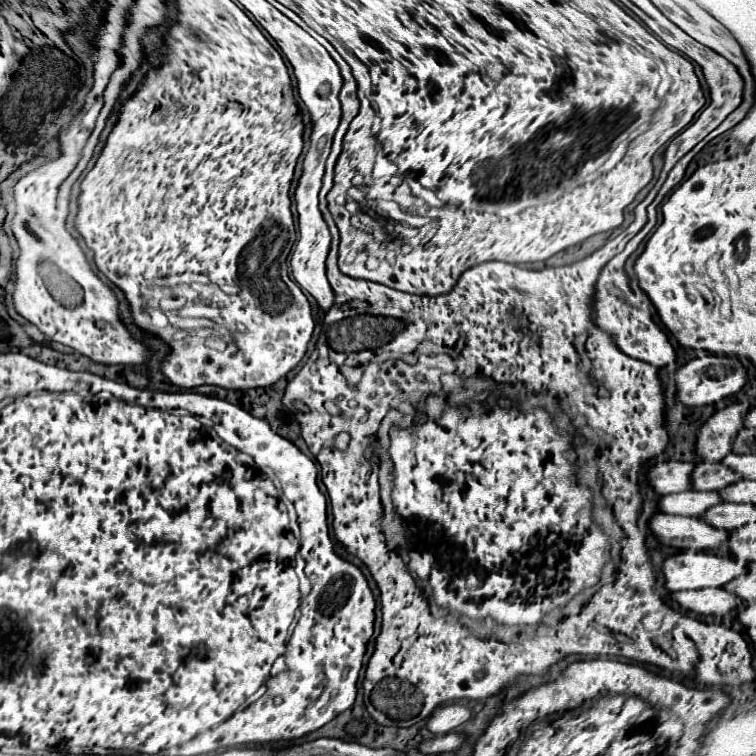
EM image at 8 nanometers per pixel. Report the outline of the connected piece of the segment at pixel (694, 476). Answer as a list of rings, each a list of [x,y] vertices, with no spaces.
[[[699,462],[691,472],[691,488],[695,486],[699,490],[711,490],[711,488],[717,490],[735,480],[741,480],[741,476],[737,476],[721,462]]]

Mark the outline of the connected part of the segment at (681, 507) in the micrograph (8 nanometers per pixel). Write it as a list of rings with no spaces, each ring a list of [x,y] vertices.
[[[685,490],[681,494],[665,494],[659,498],[659,510],[665,514],[679,514],[679,516],[701,516],[707,508],[719,504],[721,498],[717,492],[691,492]]]

